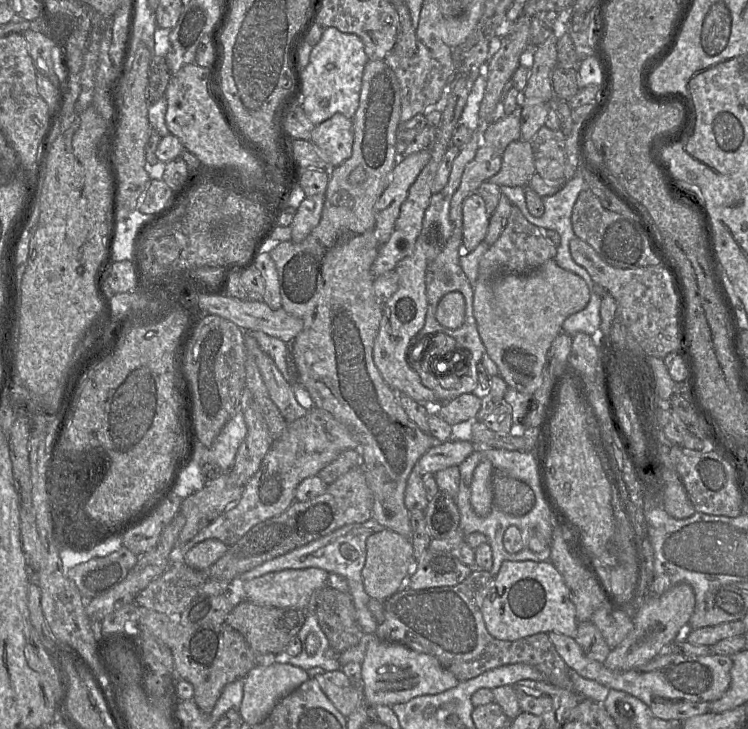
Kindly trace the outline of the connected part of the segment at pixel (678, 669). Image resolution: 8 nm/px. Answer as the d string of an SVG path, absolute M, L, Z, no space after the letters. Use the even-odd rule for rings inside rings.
M547 633L564 663L581 677L607 687L626 692L648 707L653 701L712 702L720 699L731 682L731 656L711 653L705 656L684 656L663 652L649 662L627 671L611 670L603 663L589 659L573 637Z

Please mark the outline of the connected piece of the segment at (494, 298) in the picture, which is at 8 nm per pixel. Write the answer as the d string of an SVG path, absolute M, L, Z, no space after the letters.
M554 259L526 274L504 274L492 282L477 281L473 291L473 312L486 353L496 364L508 387L533 395L542 383L547 352L562 331L566 318L583 310L590 300L587 283L577 274L559 267Z

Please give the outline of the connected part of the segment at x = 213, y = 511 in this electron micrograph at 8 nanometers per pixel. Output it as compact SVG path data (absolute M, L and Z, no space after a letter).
M223 473L215 480L182 500L180 512L186 517L178 543L185 544L201 530L219 517L228 508L241 499L244 487L228 484L228 473Z

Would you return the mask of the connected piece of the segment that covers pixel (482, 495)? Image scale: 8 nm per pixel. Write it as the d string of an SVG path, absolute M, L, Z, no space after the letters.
M489 460L480 462L474 470L471 483L471 505L479 516L486 516L492 507L493 466Z

